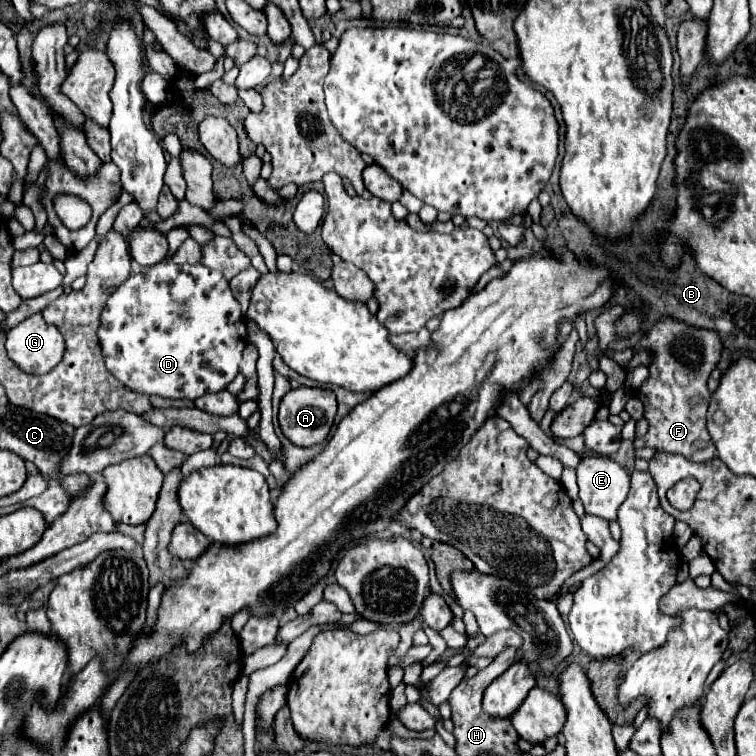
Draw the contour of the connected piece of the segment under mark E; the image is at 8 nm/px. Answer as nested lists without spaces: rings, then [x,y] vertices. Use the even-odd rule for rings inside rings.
[[[600,455],[580,457],[576,475],[586,513],[614,521],[618,505],[628,497],[630,475],[614,459]]]

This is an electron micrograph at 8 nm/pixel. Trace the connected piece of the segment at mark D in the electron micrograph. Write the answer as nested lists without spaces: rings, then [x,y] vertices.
[[[172,261],[168,263],[158,263],[148,267],[146,271],[132,275],[126,283],[122,283],[108,299],[104,311],[102,311],[102,323],[98,329],[98,337],[100,337],[100,345],[102,345],[102,353],[104,353],[104,361],[108,371],[122,381],[128,389],[138,391],[138,393],[146,393],[146,395],[160,395],[160,397],[170,397],[170,399],[190,399],[194,401],[196,397],[202,397],[204,393],[216,393],[226,389],[226,385],[238,375],[238,365],[242,359],[242,351],[246,347],[246,323],[242,323],[242,311],[240,311],[240,303],[234,299],[228,281],[224,277],[220,277],[220,273],[204,267],[204,265],[176,265]]]

